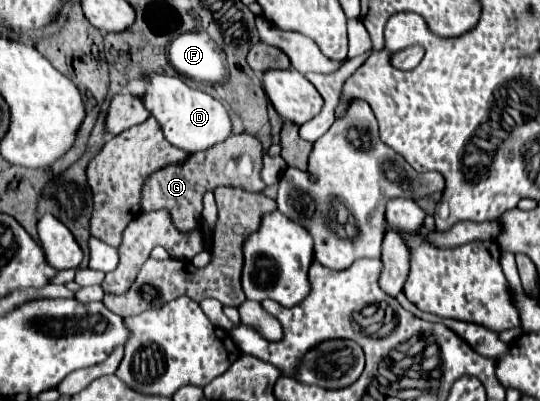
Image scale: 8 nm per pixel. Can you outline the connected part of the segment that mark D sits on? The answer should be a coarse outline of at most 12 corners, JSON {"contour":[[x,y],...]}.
{"contour":[[147,75],[141,95],[185,153],[231,135],[223,103],[179,77]]}

